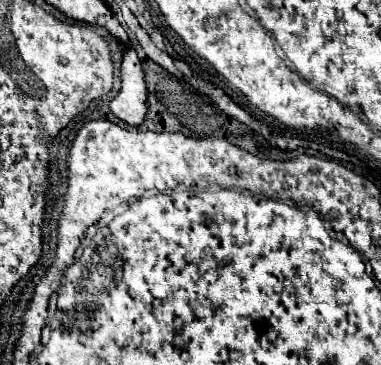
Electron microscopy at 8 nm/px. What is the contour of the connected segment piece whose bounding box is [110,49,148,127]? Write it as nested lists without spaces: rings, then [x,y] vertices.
[[[132,49],[130,69],[122,69],[120,79],[122,79],[122,87],[120,87],[118,95],[110,101],[110,111],[118,119],[126,121],[128,125],[138,127],[144,121],[144,115],[146,115],[146,95],[148,95],[148,91],[146,91],[140,59],[138,59],[134,49]]]

